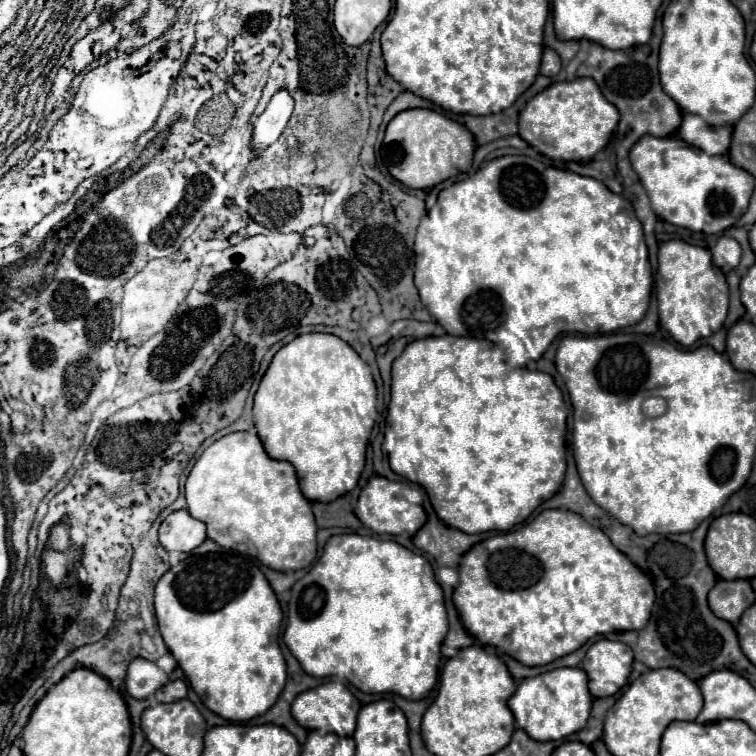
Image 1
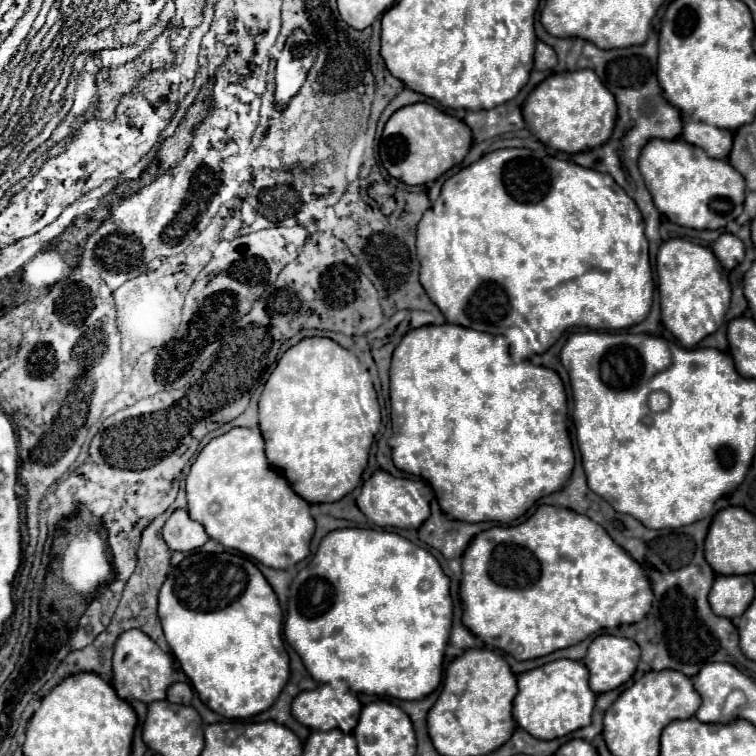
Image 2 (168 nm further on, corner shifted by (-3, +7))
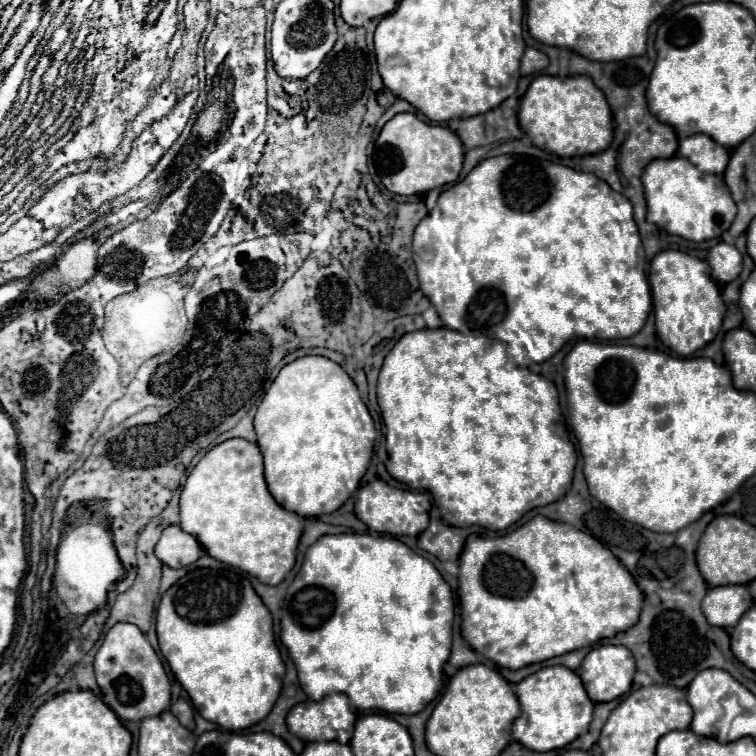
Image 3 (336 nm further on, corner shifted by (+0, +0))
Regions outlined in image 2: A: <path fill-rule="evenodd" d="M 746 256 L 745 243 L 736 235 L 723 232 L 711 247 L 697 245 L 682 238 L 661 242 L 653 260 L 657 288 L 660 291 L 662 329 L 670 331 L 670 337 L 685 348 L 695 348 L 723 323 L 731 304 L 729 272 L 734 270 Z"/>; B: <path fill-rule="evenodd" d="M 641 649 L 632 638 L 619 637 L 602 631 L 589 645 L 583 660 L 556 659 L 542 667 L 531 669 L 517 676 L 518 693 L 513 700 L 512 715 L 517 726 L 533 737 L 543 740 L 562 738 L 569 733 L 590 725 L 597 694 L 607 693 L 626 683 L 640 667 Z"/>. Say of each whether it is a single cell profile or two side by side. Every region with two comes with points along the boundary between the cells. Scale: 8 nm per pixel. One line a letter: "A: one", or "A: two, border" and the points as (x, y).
A: two, border (710, 247), (717, 261), (723, 268), (729, 271)
B: two, border (583, 660), (582, 662), (588, 673), (589, 687), (596, 694)

